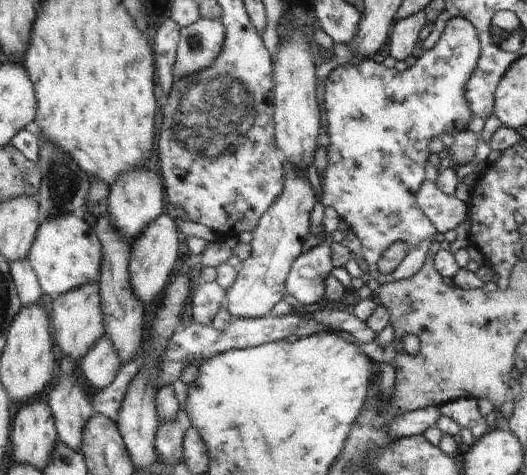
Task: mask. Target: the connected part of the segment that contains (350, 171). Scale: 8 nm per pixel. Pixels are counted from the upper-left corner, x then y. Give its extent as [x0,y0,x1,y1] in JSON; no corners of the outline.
[319,18,479,284]

